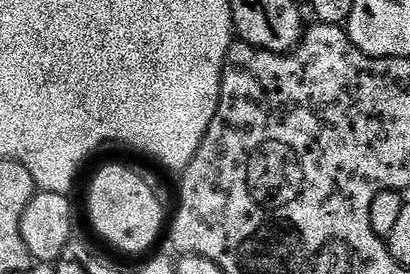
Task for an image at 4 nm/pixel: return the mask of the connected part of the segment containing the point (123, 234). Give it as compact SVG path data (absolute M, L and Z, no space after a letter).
M104 166L92 178L92 187L88 190L88 218L92 226L113 246L124 254L147 255L152 245L160 238L160 229L165 229L164 206L152 186L140 174L135 174L128 166Z

